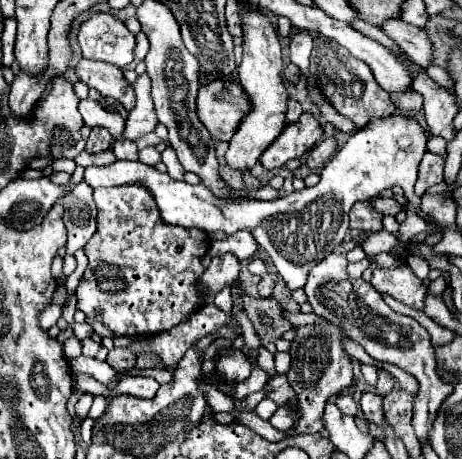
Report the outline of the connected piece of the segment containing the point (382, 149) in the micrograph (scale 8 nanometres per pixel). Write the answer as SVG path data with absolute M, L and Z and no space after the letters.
M388 116L368 122L364 128L356 130L348 142L326 162L320 172L320 182L312 188L280 196L270 202L248 200L248 198L218 198L204 184L188 184L172 180L168 174L158 172L152 166L130 160L116 160L110 166L88 166L84 182L92 188L100 186L122 186L124 182L144 182L152 196L156 198L160 216L168 224L198 228L206 234L226 232L236 234L248 230L256 244L270 256L278 274L290 290L302 288L308 272L320 258L332 254L348 234L348 212L354 202L368 201L392 186L400 186L409 198L409 211L399 225L399 239L411 244L411 239L423 232L427 223L417 214L421 197L414 192L418 180L418 166L426 154L428 136L426 130L410 116Z

